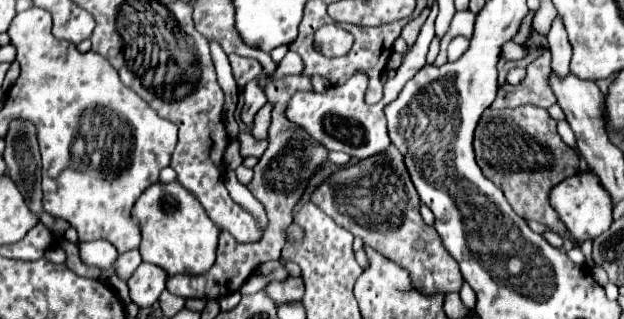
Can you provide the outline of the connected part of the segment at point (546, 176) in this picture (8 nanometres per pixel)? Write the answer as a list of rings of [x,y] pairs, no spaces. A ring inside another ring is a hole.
[[[519,106],[515,110],[487,108],[477,124],[473,148],[481,172],[505,192],[509,204],[521,218],[543,222],[561,238],[573,240],[557,212],[551,208],[549,192],[565,178],[577,174],[579,154],[559,138],[557,122],[549,118],[547,110],[535,106]]]

